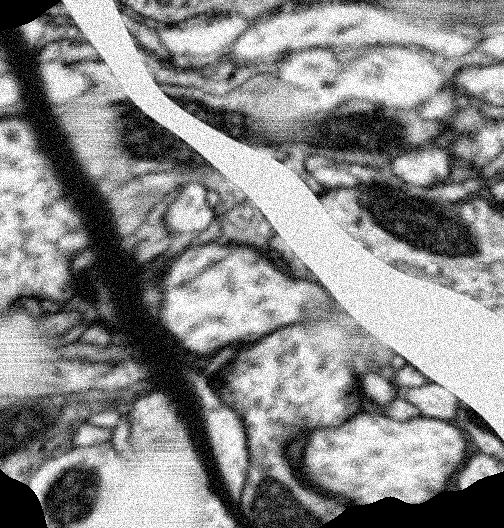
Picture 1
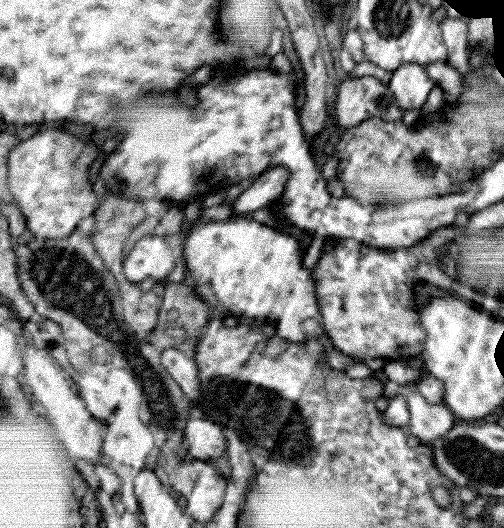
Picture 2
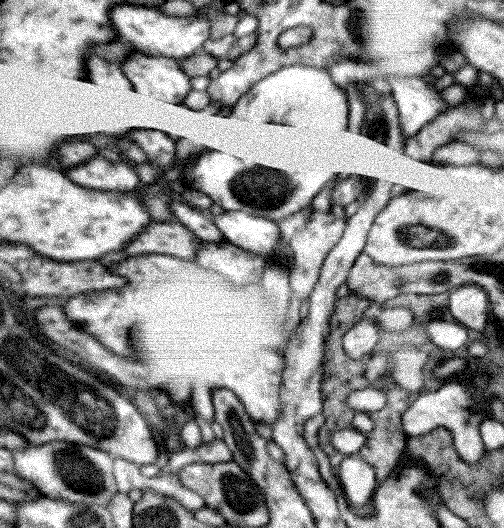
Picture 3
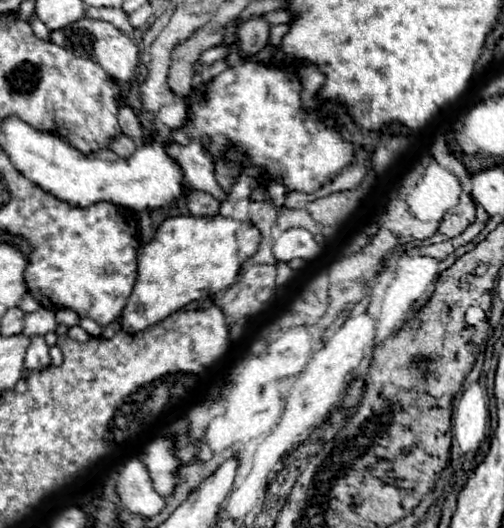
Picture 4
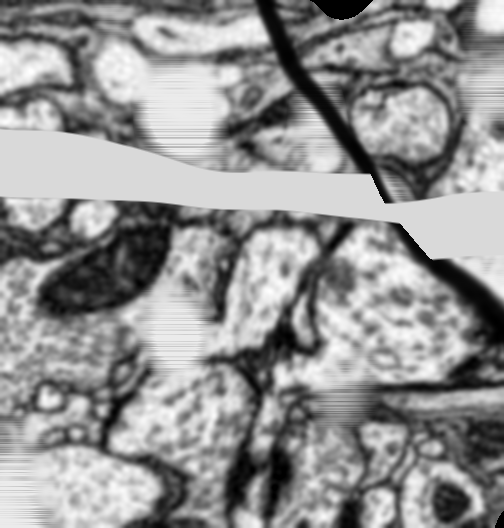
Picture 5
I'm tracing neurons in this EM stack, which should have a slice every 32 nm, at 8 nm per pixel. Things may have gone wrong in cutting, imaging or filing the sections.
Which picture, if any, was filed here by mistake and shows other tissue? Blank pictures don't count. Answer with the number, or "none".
3

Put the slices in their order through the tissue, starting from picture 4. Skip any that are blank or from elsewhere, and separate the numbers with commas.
4, 1, 2, 5

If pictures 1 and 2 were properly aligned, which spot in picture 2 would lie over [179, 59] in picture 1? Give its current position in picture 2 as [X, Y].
[4, 310]

